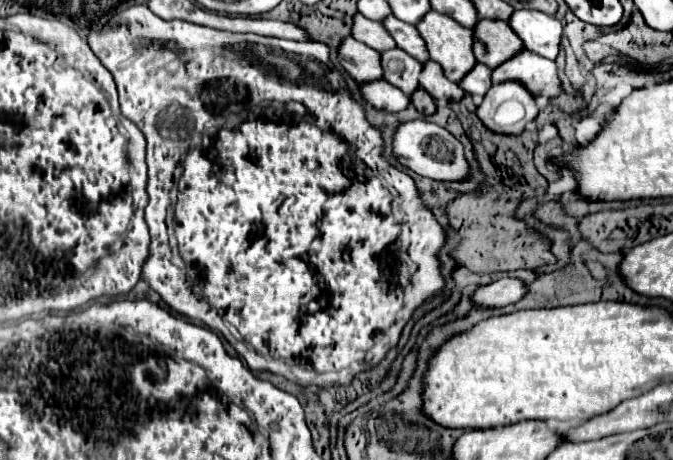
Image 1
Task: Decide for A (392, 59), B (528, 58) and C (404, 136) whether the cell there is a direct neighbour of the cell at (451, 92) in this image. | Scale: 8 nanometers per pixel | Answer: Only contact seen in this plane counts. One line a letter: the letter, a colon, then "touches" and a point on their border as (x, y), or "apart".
A: touches (419, 75)
B: apart
C: apart

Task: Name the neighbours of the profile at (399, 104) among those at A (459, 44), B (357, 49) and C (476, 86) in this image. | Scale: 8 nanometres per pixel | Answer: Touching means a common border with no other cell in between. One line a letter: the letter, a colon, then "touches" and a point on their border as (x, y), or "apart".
A: apart
B: touches (371, 81)
C: apart

